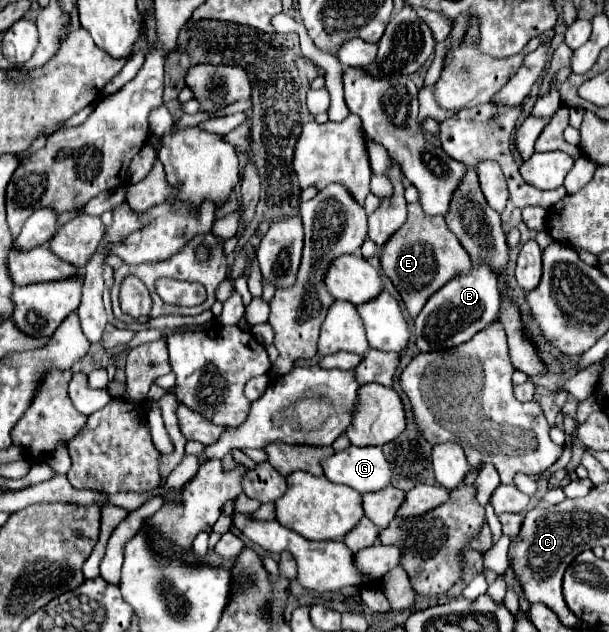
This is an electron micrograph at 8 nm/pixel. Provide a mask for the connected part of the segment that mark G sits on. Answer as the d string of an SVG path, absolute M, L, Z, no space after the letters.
M349 446L321 460L323 474L331 482L351 486L353 490L377 492L389 484L389 464L379 446Z

